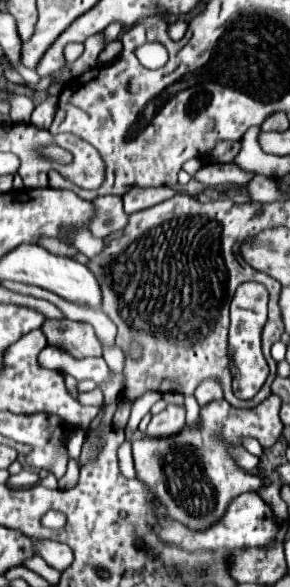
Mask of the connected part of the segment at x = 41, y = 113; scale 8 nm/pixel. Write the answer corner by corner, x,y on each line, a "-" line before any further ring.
48,96
40,106
36,106
36,110
32,112
32,118
30,118
30,124
34,124
36,128
44,128
48,130
50,124
52,124
52,118
54,118
54,112
58,108
58,98
56,96

